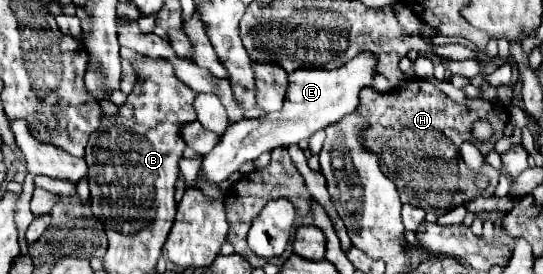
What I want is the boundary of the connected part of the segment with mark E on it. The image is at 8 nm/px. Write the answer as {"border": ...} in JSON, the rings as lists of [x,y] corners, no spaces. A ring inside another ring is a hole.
{"border":[[[361,53],[339,69],[297,69],[289,75],[289,87],[285,95],[283,109],[257,119],[243,119],[227,127],[221,141],[215,145],[211,153],[203,157],[199,177],[195,179],[195,187],[199,183],[217,185],[225,181],[231,173],[239,171],[245,161],[255,161],[261,153],[273,151],[281,145],[295,145],[309,139],[315,131],[325,129],[325,125],[337,123],[341,117],[351,113],[359,105],[359,91],[363,87],[371,87],[373,75],[377,73],[377,61],[373,53]]]}

